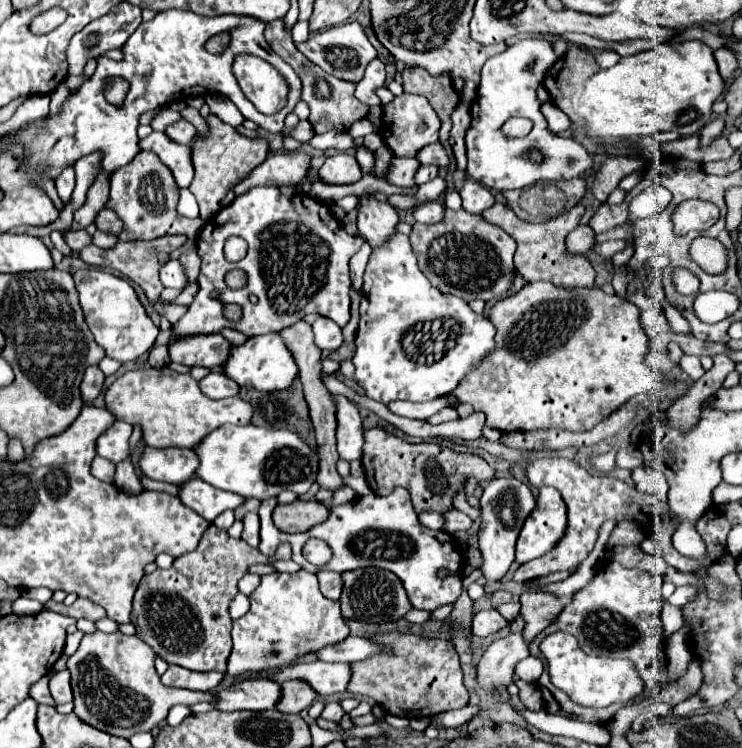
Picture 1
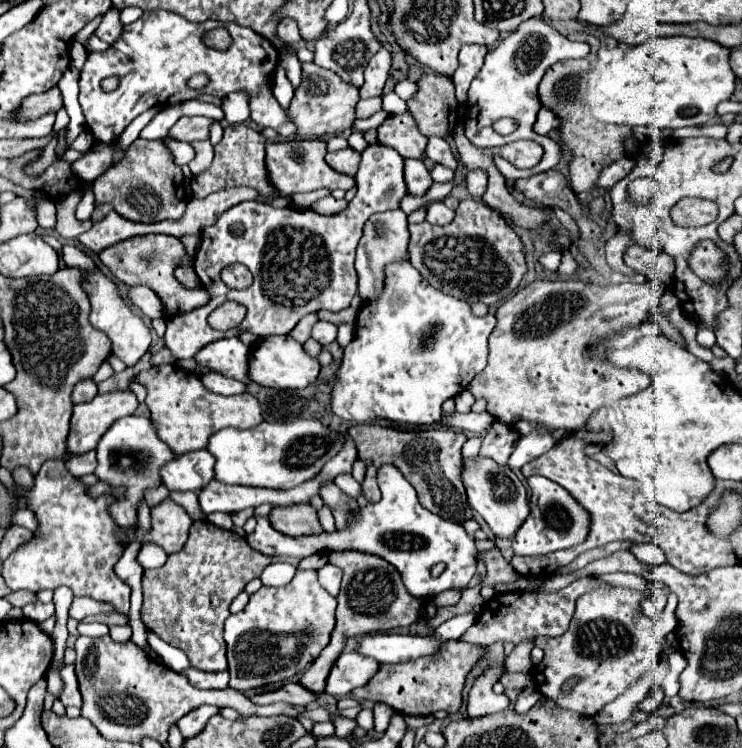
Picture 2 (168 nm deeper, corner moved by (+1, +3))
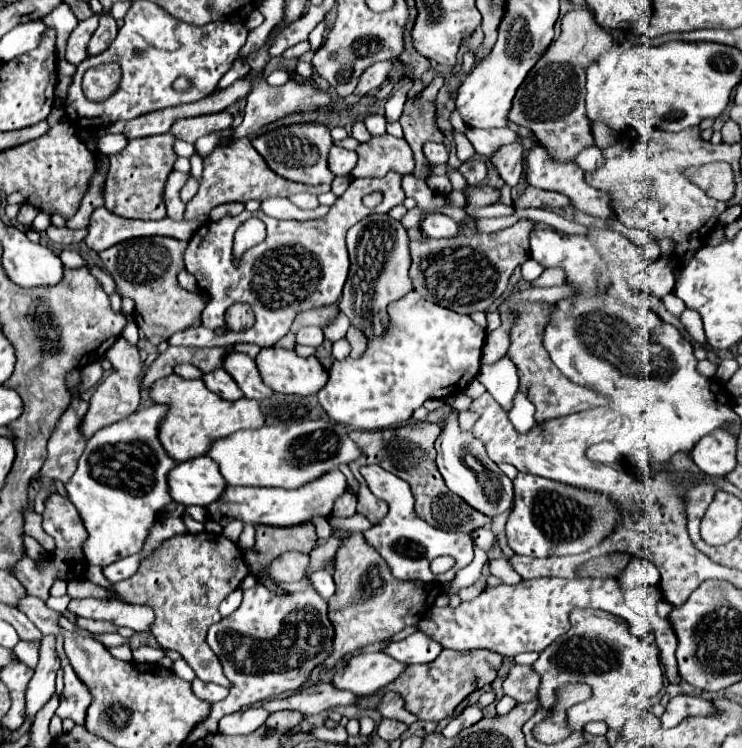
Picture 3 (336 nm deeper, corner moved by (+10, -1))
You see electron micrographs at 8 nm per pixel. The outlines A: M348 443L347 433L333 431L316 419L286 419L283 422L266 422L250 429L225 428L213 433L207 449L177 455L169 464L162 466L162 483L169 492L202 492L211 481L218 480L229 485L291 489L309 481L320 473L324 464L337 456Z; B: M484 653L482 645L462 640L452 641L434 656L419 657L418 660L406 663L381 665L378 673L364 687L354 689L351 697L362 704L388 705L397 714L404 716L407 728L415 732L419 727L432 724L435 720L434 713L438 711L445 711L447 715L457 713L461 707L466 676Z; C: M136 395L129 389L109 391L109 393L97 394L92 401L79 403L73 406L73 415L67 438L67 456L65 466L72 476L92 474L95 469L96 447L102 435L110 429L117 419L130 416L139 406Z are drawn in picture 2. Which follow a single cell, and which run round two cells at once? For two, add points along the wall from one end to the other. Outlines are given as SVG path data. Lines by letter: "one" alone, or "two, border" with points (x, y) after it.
A: two, border (206, 450), (214, 458), (213, 471), (215, 479)
B: two, border (433, 714), (418, 715), (403, 715)
C: two, border (94, 450), (90, 449), (80, 453), (67, 454)

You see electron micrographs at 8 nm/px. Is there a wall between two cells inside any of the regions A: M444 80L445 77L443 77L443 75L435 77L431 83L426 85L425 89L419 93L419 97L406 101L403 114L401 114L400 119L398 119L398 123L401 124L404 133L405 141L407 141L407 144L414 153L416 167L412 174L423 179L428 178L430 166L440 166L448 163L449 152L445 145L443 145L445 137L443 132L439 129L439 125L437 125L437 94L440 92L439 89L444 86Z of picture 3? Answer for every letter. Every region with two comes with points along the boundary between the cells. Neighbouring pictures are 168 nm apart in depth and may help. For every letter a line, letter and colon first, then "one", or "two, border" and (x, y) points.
A: two, border (442, 142), (427, 140), (422, 145), (421, 150), (429, 166)

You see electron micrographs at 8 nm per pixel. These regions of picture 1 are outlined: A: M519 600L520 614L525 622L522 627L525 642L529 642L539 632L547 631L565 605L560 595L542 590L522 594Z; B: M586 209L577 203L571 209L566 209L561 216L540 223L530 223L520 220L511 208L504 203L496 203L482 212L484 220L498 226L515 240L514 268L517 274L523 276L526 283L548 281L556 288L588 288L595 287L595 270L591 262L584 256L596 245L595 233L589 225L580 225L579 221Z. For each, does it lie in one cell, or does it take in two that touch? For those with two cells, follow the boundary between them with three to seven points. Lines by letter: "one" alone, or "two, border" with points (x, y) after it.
A: one
B: two, border (580, 225), (577, 225), (564, 238), (564, 245), (572, 253), (583, 255)

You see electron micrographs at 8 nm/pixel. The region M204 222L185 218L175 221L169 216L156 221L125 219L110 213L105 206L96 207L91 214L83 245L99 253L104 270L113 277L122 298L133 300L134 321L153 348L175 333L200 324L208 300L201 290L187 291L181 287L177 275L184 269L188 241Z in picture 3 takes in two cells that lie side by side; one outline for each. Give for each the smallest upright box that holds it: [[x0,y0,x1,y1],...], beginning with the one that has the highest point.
[[83,206,204,253],[99,236,208,348]]

